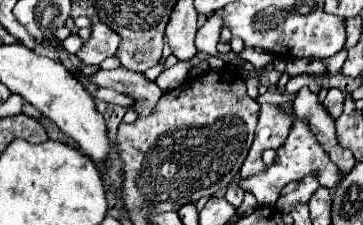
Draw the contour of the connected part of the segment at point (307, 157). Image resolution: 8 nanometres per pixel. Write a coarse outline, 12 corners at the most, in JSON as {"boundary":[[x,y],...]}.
{"boundary":[[295,120],[287,142],[267,172],[241,180],[257,202],[293,180],[315,174],[333,188],[339,176],[303,120]]}

